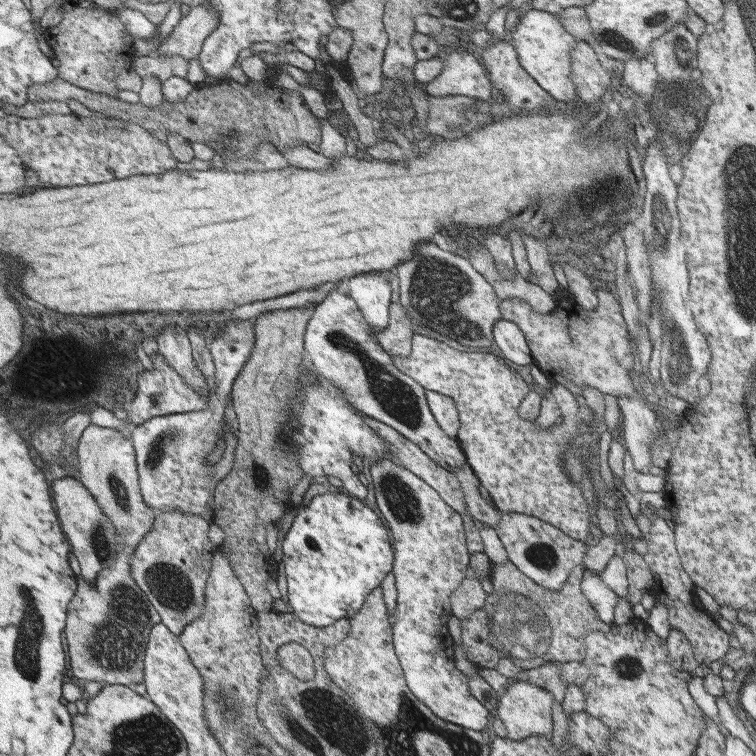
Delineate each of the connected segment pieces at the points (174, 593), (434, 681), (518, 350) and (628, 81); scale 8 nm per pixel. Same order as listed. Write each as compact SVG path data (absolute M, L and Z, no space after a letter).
M177 509L160 513L157 528L145 535L131 559L132 577L159 611L162 623L178 635L204 613L208 579L216 552L210 545L210 522L201 515L189 515Z
M391 458L371 463L369 472L375 503L392 535L393 576L397 587L393 615L393 652L401 662L406 685L437 718L471 730L483 731L489 722L489 712L469 692L468 675L453 666L453 650L451 642L447 640L447 623L454 620L450 612L450 594L460 588L469 562L461 518L424 479Z
M502 318L493 326L493 338L507 361L520 366L533 363L524 334L516 324Z
M650 56L623 60L623 62L623 73L620 76L625 86L639 93L639 96L651 96L655 92L655 84L659 78Z

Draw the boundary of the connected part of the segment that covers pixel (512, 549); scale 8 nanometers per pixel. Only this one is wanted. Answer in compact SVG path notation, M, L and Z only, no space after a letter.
M500 512L499 523L493 530L506 550L508 560L527 578L549 591L559 590L574 569L585 570L587 544L571 538L552 523L525 514Z

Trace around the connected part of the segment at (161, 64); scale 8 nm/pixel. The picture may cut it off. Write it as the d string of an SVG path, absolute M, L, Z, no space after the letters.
M156 52L133 58L133 71L141 78L155 77L160 82L165 82L172 76L187 78L189 66L189 61L181 55L163 56L162 53Z

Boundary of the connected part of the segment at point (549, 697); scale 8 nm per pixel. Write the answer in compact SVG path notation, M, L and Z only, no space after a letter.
M519 680L510 681L501 689L496 706L497 718L505 726L507 738L521 740L539 735L550 738L552 734L550 711L554 701L554 696L551 693L544 691L536 684Z

